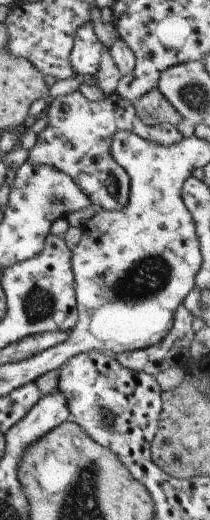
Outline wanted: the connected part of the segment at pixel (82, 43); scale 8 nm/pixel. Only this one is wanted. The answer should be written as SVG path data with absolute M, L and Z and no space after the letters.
M92 24L82 25L74 35L70 64L78 76L91 78L98 72L103 44L93 32Z

